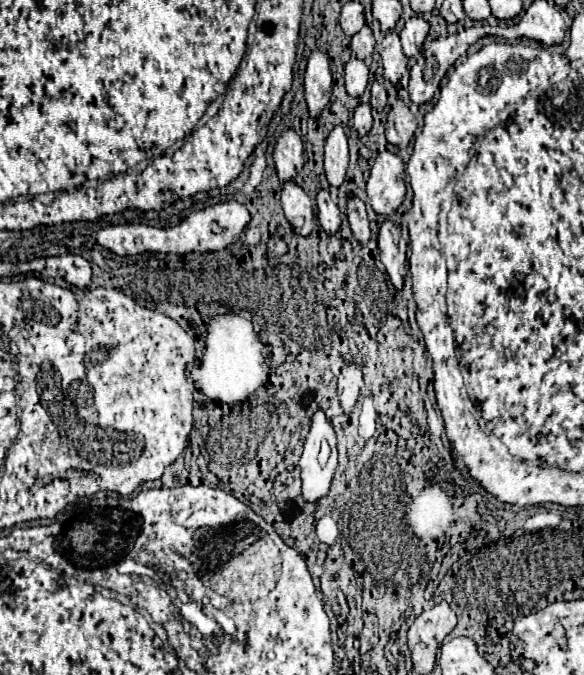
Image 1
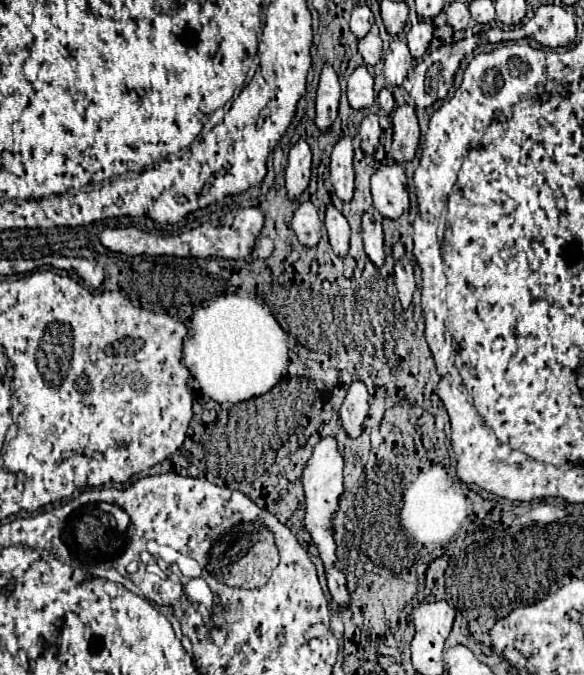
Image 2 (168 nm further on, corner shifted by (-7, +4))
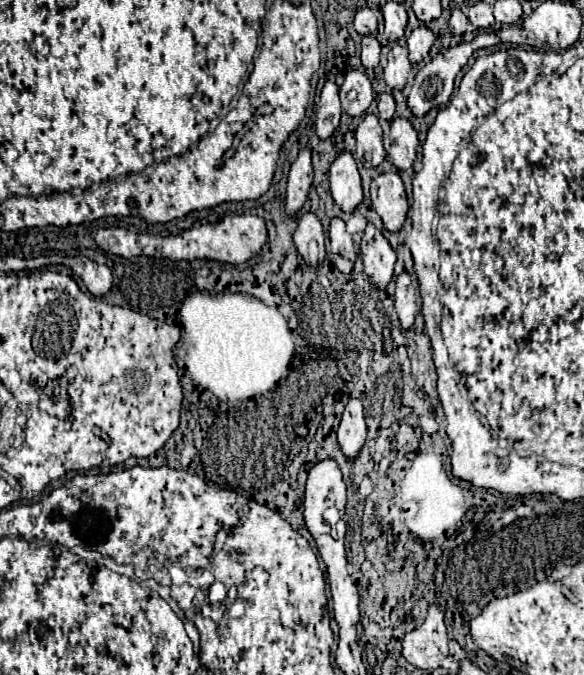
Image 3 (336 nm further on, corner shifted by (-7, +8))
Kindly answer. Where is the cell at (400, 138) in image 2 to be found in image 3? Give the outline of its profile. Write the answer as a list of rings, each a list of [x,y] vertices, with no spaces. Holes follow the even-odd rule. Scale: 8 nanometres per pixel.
[[[395,116],[391,120],[391,140],[393,142],[389,150],[389,160],[399,170],[411,168],[413,162],[417,160],[417,146],[419,146],[417,130],[413,128],[413,124],[407,118]]]

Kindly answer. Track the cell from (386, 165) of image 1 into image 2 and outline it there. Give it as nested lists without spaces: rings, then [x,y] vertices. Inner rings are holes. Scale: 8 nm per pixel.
[[[401,164],[381,166],[371,176],[371,194],[373,206],[383,218],[397,220],[409,210],[409,192],[407,176]]]

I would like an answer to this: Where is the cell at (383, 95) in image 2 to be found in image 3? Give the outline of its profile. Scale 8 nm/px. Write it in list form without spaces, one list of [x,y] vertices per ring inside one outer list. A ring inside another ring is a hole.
[[[383,92],[377,100],[377,108],[379,108],[379,116],[385,120],[391,120],[395,114],[395,100],[391,96],[391,92]]]

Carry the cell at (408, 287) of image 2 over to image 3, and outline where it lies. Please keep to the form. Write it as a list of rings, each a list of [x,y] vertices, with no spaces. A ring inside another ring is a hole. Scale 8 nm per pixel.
[[[407,272],[397,276],[397,292],[395,292],[395,310],[399,314],[401,326],[409,328],[415,320],[417,314],[417,304],[415,304],[415,288],[411,282],[411,276]]]

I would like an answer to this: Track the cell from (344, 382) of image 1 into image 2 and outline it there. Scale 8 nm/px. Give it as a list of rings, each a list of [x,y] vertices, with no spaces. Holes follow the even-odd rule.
[[[353,382],[341,406],[341,426],[345,428],[349,438],[357,438],[361,434],[367,410],[367,388],[363,382]]]

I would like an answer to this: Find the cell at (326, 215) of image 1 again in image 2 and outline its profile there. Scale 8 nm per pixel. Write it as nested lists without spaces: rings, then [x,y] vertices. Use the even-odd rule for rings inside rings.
[[[333,204],[327,206],[327,212],[325,212],[325,228],[327,228],[329,242],[333,246],[333,252],[339,258],[345,258],[349,252],[349,224],[347,224],[347,218],[339,210],[335,210]]]

